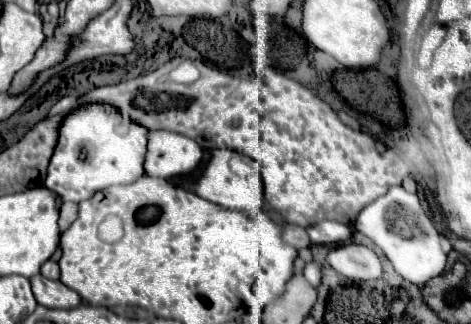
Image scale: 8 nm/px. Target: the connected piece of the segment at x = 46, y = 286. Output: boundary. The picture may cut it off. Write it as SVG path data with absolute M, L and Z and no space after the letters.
M41 274L31 278L31 288L35 294L35 300L45 308L77 308L83 304L81 296L67 288L59 280L47 280Z

